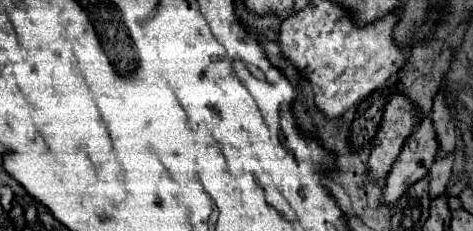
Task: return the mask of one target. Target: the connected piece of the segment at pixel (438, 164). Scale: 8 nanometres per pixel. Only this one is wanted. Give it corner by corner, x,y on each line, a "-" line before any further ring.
449,153
441,159
435,159
429,175
431,175
431,183
429,183
429,193
431,197
437,197
445,191
447,181
451,179
451,169
453,169
453,161
455,161
455,153

